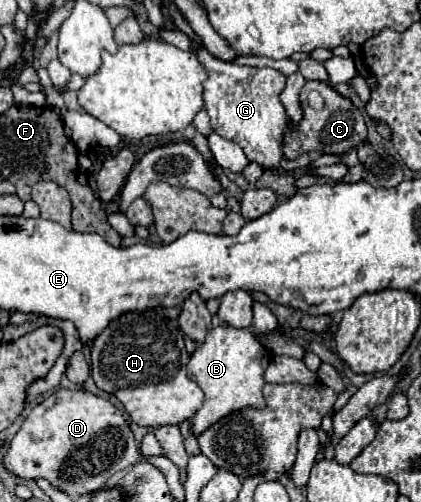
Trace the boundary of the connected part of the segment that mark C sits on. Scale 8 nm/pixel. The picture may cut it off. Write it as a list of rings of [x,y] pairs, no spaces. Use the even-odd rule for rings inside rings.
[[[306,82],[306,86],[300,90],[300,106],[304,112],[304,118],[288,130],[284,136],[282,152],[288,160],[296,160],[300,154],[336,154],[342,156],[354,148],[358,148],[366,140],[366,124],[364,116],[352,106],[352,102],[344,96],[340,96],[334,88],[330,88],[326,82]],[[318,92],[322,98],[322,110],[314,110],[308,104],[308,94]]]

